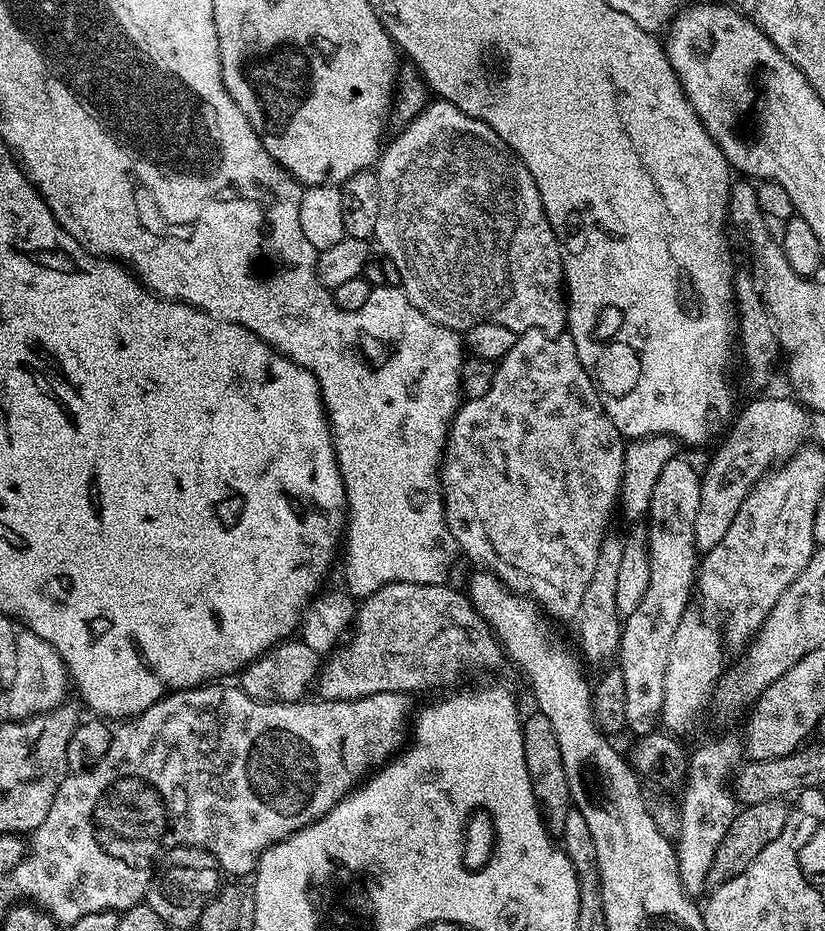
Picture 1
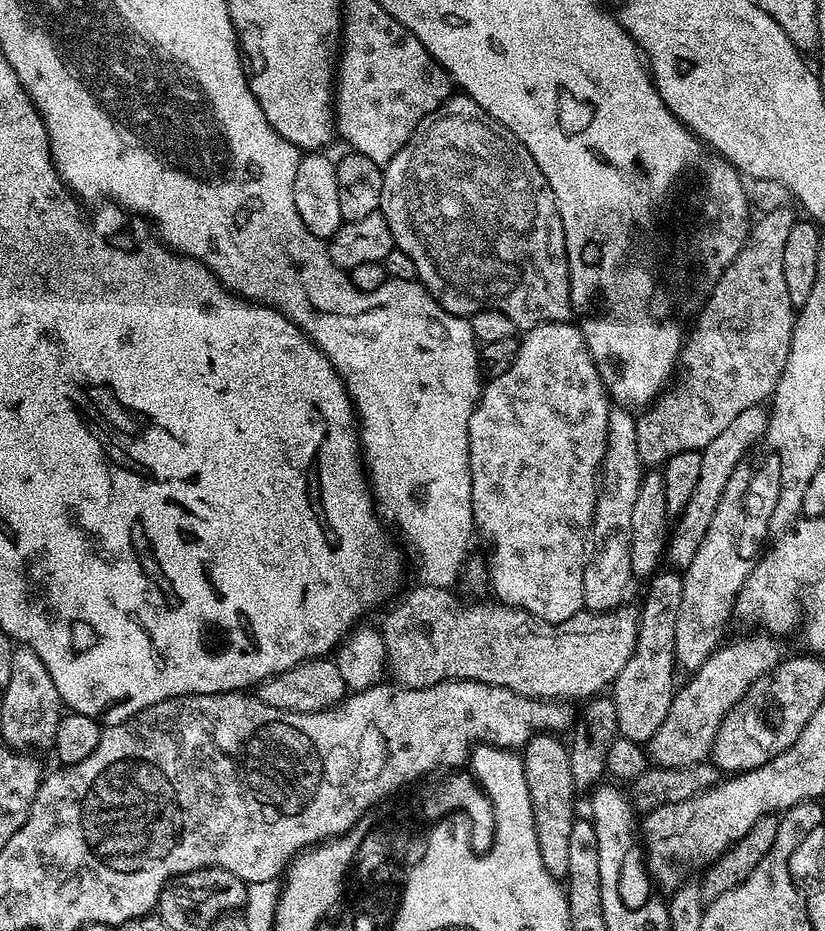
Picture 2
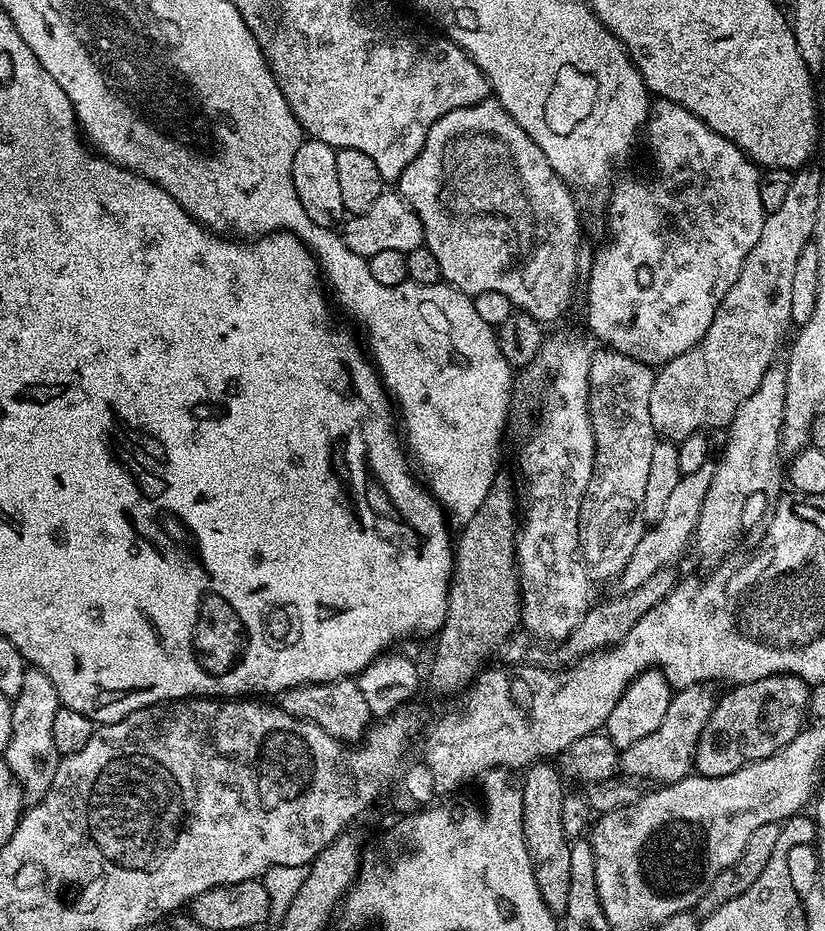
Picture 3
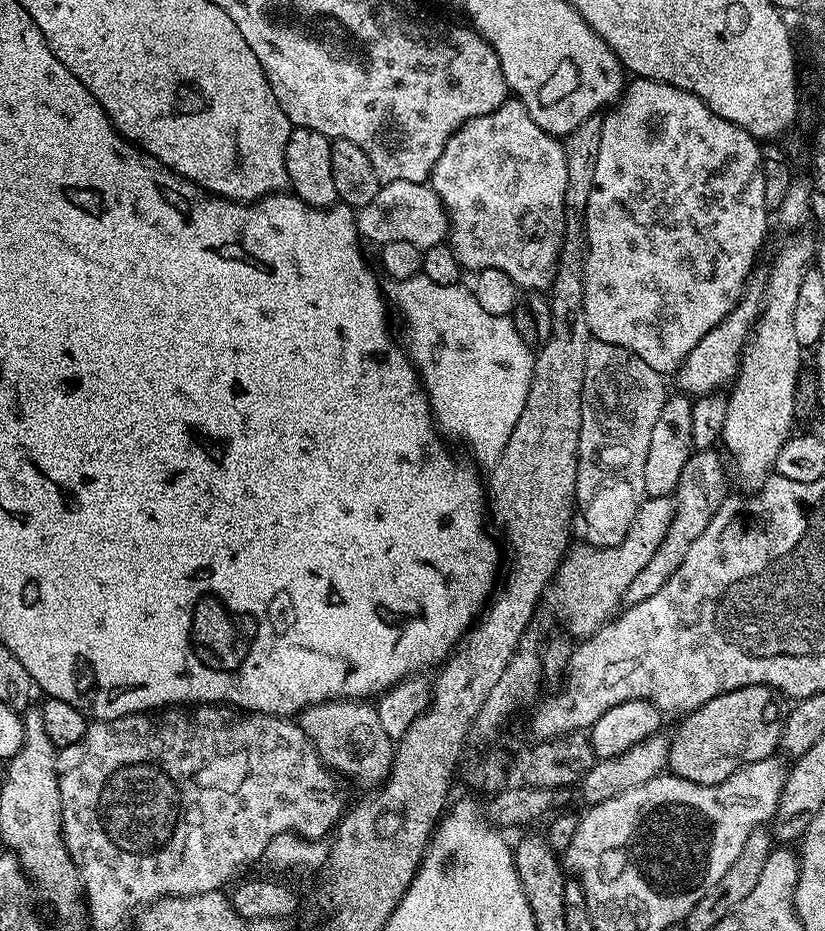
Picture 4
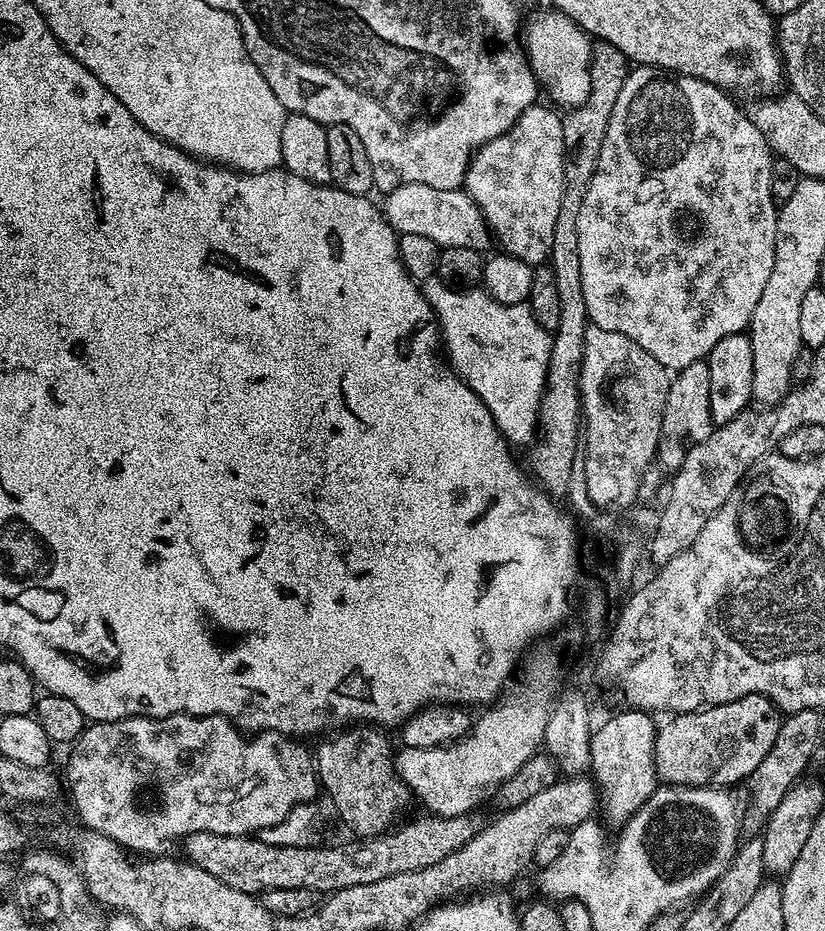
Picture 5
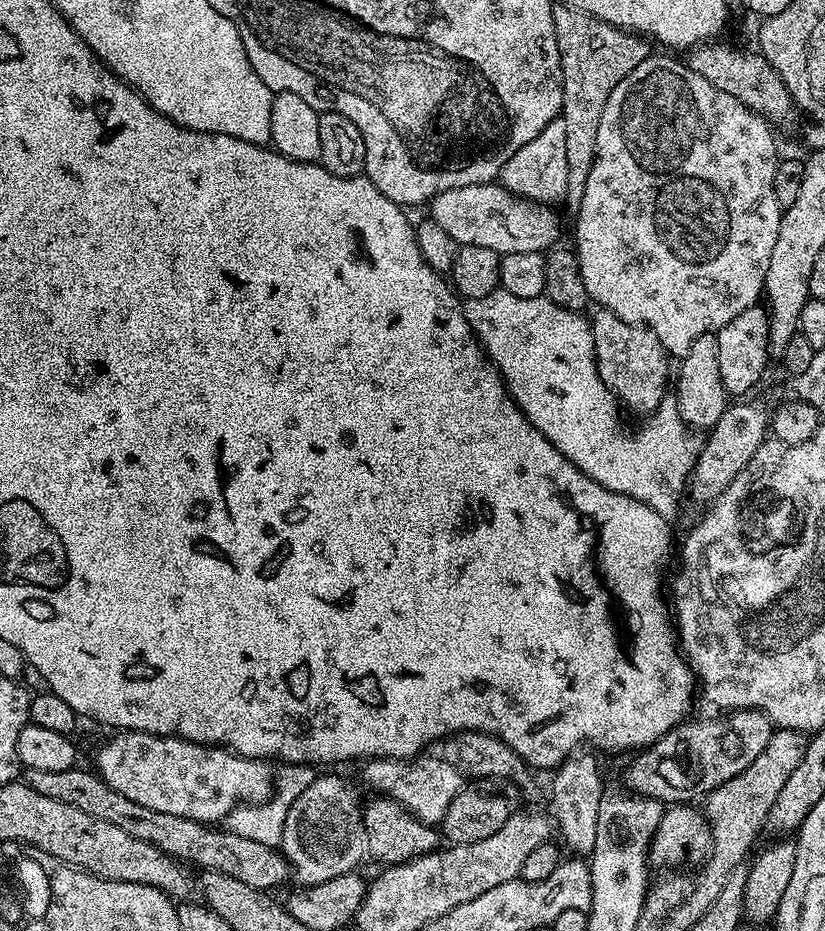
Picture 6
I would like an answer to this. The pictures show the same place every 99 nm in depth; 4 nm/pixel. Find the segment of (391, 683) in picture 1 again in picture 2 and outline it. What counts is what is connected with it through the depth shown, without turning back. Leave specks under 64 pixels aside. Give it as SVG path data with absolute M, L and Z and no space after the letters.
M429 584L416 586L413 592L401 595L385 614L382 635L388 655L386 668L396 675L395 683L405 688L429 688L443 680L473 680L509 688L520 696L577 702L603 693L634 654L640 629L640 610L635 603L625 602L608 612L582 610L566 622L551 624L509 604L467 604L454 593Z

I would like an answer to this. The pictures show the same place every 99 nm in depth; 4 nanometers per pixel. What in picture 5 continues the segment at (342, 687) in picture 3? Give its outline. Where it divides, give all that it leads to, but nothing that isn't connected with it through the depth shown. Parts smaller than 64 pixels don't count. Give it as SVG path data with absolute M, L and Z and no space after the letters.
M361 723L333 731L314 748L319 787L328 791L341 822L360 838L383 836L393 827L392 819L399 814L400 807L413 799L411 790L396 773L394 747L388 736L379 727Z

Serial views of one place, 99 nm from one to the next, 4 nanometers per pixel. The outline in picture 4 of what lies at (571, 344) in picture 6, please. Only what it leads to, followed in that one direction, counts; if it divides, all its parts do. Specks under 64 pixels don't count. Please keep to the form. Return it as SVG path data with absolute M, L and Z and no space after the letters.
M422 274L398 280L394 284L396 308L408 327L408 358L428 395L428 405L432 407L432 419L439 435L444 438L461 436L468 443L473 458L480 464L491 466L502 454L518 422L518 414L522 414L522 406L526 406L536 357L533 345L524 339L509 317L486 314L486 310L478 306L478 298L474 298L471 287L460 287L459 283L442 286L430 282L430 278Z

